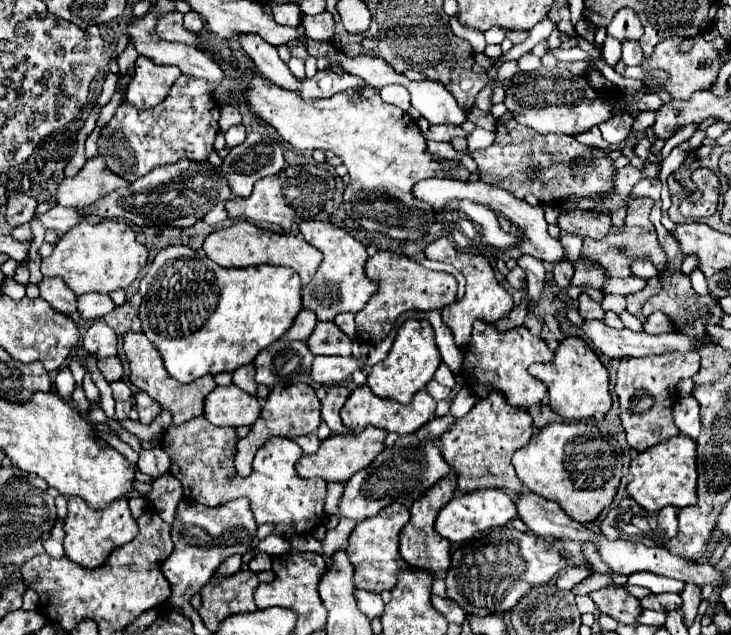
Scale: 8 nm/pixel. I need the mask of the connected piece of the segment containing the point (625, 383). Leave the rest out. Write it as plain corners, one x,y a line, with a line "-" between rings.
660,354
646,358
622,358
618,366
616,394
620,402
620,422
626,432
630,448
644,452
650,446
678,436
680,430
672,418
672,406
676,400
676,384
684,378
692,378
700,370
700,354

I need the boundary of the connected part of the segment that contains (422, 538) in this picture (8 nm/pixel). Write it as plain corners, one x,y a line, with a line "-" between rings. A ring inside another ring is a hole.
446,478
444,482
438,482
432,490
428,490
428,494
424,494
424,498
416,500
410,508
410,522
400,534
400,554
402,554
402,558
410,566
416,566
418,570
428,570
434,576
442,576
450,566
450,542
434,530
434,520
436,520
438,512
452,500
452,496
454,496
452,484
454,482

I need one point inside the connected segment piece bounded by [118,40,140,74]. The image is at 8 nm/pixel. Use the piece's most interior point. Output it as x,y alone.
128,57

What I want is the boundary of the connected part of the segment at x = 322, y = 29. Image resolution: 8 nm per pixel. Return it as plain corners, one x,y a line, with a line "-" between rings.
322,12
318,16
304,16
302,26
304,26
308,38
330,40
334,34
334,20
332,20
332,14
328,14
328,12

